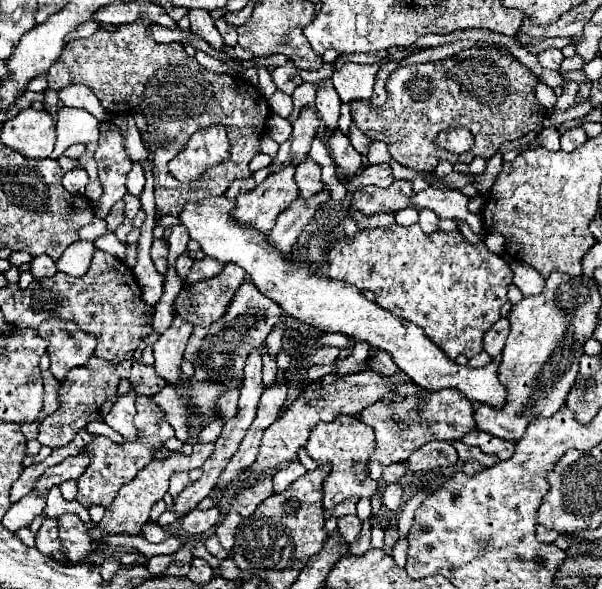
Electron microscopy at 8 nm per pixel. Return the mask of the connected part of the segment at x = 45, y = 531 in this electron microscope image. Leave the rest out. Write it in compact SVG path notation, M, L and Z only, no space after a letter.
M45 518L37 536L35 536L37 550L43 552L45 556L51 556L55 560L63 560L65 554L61 552L61 540L57 534L57 520L55 518Z

